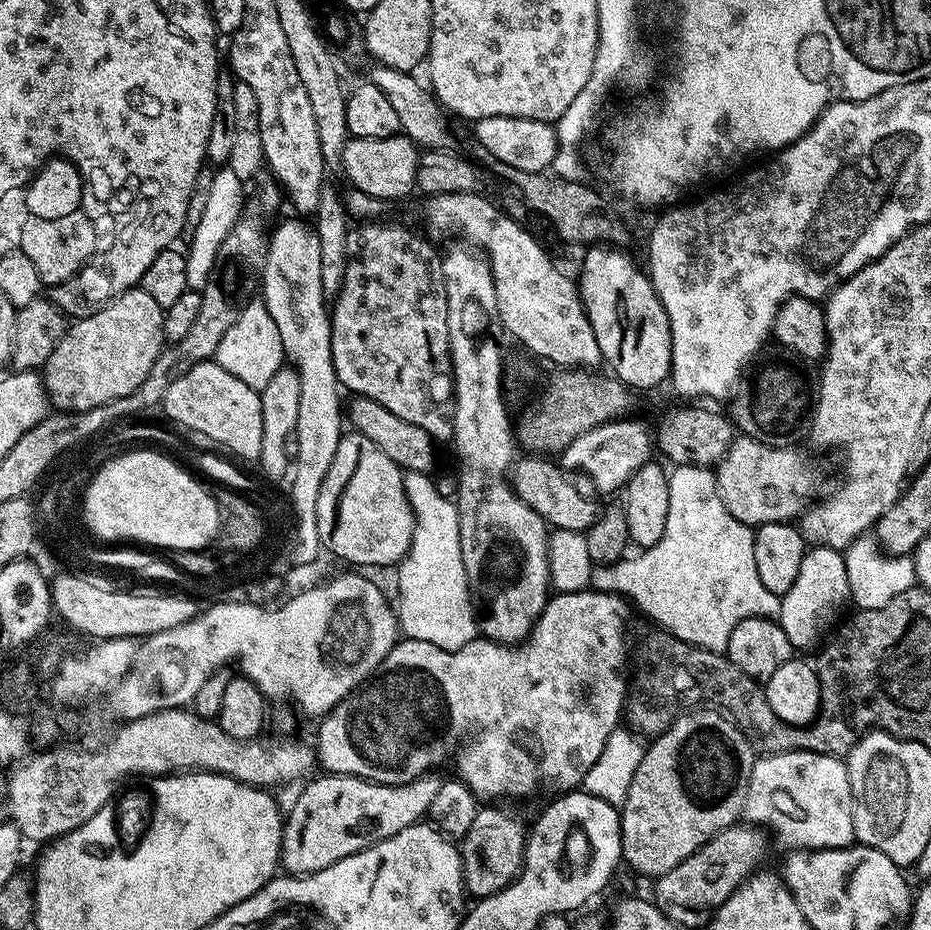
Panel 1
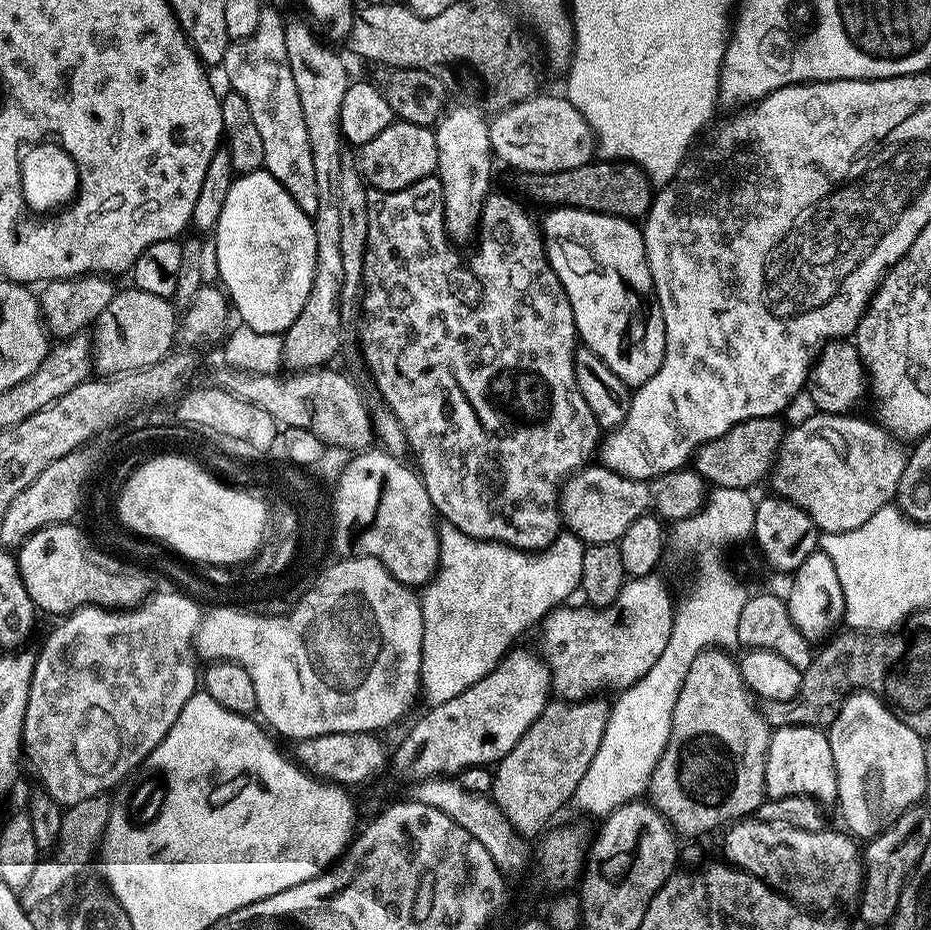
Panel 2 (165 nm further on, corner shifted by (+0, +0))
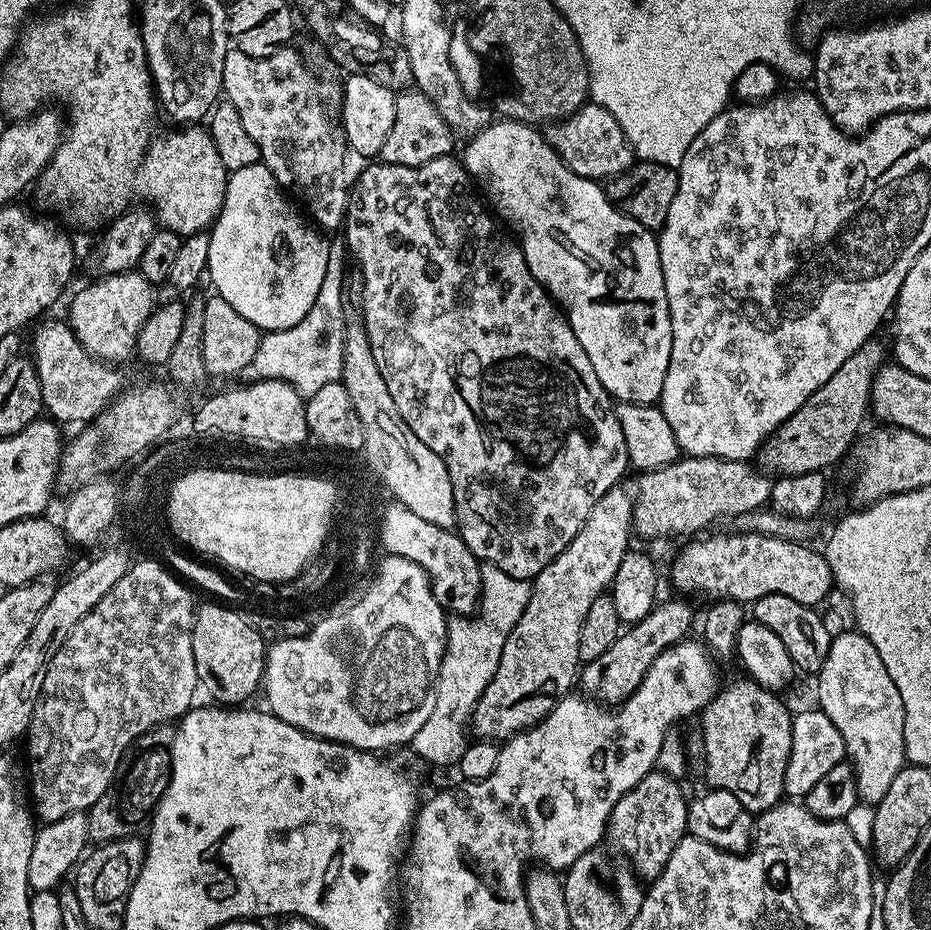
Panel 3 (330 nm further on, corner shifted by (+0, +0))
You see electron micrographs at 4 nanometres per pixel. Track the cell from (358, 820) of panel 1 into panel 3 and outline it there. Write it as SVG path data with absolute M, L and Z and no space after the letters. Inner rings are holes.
M624 486L611 488L604 497L590 510L590 518L574 534L574 542L536 575L531 581L532 593L530 602L526 602L526 610L522 610L522 618L510 630L510 638L506 638L506 646L502 646L502 658L498 662L498 670L494 670L494 678L490 678L490 686L482 690L482 698L478 698L476 708L472 712L470 728L477 737L485 740L503 742L511 736L517 736L527 728L537 724L544 718L557 702L573 691L578 680L578 669L581 667L578 654L578 634L582 630L582 622L594 598L603 595L612 587L614 574L618 574L618 566L622 558L630 551L628 539L633 539L632 531L632 497L633 493Z

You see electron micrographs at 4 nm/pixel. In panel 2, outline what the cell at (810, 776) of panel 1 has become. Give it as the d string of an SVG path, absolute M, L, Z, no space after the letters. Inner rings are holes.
M786 726L773 731L766 754L764 791L771 799L813 796L825 806L836 804L836 771L827 731L810 726Z

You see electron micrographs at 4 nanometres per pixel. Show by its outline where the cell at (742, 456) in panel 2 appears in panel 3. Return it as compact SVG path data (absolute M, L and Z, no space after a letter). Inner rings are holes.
M876 338L867 340L855 354L846 358L846 362L838 366L836 373L821 388L814 390L814 394L810 394L810 398L806 398L806 402L798 410L794 410L794 414L786 418L786 422L782 422L782 426L778 426L778 430L774 430L771 436L760 445L754 460L765 473L789 476L807 472L824 472L831 464L838 463L847 450L849 453L861 435L860 427L863 426L864 419L869 419L870 416L872 383L876 377L876 371L886 362L884 348L878 341L879 339Z

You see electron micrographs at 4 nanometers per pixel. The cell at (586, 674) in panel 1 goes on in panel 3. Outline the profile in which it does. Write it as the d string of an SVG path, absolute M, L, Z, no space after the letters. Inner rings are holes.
M739 531L729 536L704 534L689 539L672 564L672 584L680 591L677 593L705 592L709 601L736 600L745 606L758 598L766 598L766 594L786 594L794 598L794 602L820 606L828 591L833 591L832 571L823 551L816 549L815 552L804 542Z

